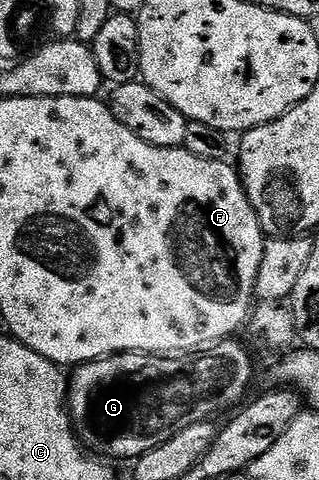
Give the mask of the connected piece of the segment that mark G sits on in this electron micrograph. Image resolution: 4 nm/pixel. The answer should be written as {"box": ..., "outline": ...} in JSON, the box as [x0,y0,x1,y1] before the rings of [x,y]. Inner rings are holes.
{"box":[67,338,251,461],"outline":[[[238,338],[221,339],[218,343],[210,344],[206,349],[189,351],[186,353],[176,353],[174,355],[152,355],[146,351],[123,351],[120,355],[106,355],[104,359],[95,359],[92,363],[81,363],[74,368],[75,376],[72,374],[69,379],[69,390],[67,392],[67,406],[71,413],[72,424],[88,452],[99,457],[106,457],[108,460],[128,459],[134,461],[139,456],[149,453],[149,449],[157,449],[169,437],[181,433],[181,429],[189,429],[189,425],[194,423],[208,422],[218,411],[223,411],[226,407],[234,408],[244,402],[243,394],[251,387],[251,355],[247,352],[247,347],[243,343],[238,343]]]}

